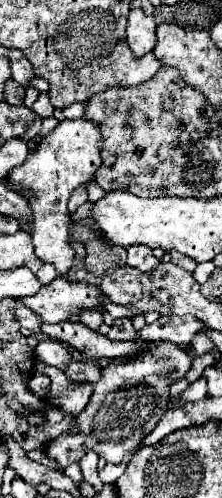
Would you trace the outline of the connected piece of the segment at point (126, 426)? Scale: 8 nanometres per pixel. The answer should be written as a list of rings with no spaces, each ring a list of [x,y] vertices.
[[[156,342],[148,352],[130,360],[110,360],[94,384],[88,406],[78,414],[78,434],[72,432],[70,436],[58,436],[58,440],[46,446],[46,454],[58,460],[60,470],[78,462],[88,450],[94,450],[110,464],[120,464],[126,454],[142,444],[166,414],[170,386],[186,376],[190,364],[192,358],[172,342]]]

